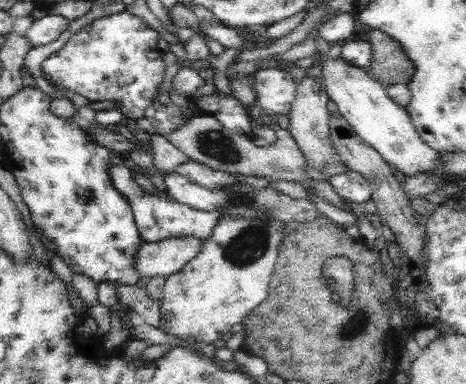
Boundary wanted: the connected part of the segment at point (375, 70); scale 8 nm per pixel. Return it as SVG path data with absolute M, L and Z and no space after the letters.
M374 28L368 38L373 49L368 67L371 75L386 86L397 83L408 85L417 67L403 45L379 28Z

